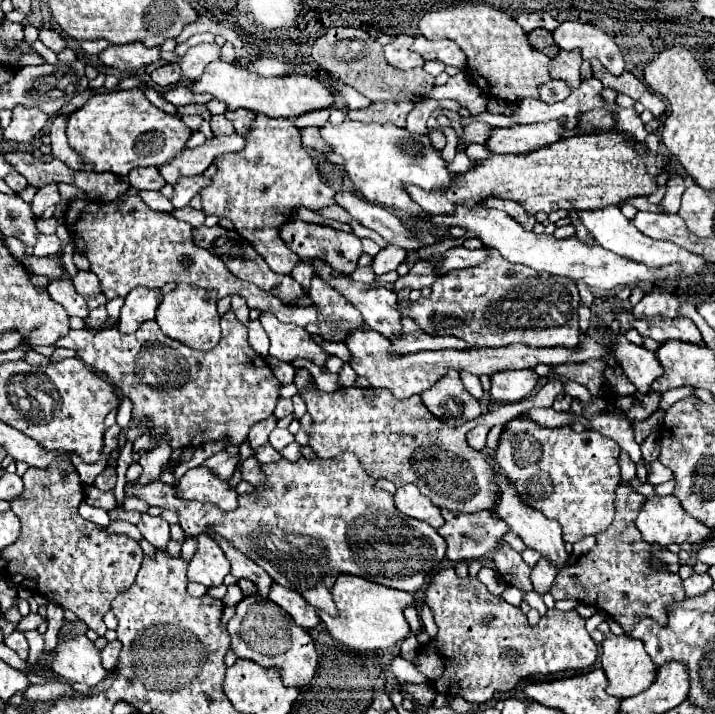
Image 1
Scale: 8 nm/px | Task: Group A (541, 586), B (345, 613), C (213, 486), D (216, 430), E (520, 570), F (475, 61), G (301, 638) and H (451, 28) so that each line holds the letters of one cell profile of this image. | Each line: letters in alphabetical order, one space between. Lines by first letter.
A
B
C
D
E
F H
G

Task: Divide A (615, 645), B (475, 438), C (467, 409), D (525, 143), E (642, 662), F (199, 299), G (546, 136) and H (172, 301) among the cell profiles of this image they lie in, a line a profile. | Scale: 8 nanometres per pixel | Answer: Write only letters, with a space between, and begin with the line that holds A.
A E
B
C
D G
F H

